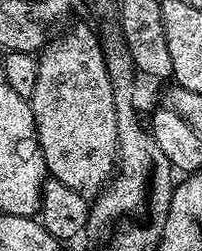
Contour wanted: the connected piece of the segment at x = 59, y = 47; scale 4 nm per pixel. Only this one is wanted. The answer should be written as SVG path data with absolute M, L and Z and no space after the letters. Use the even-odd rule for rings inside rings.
M76 25L65 37L58 37L40 50L36 63L38 77L34 79L34 91L30 100L38 131L38 143L42 147L49 174L55 180L66 183L66 187L79 193L95 195L108 184L118 164L114 97L110 75L106 71L104 48L100 37L94 29L92 33L88 25Z

